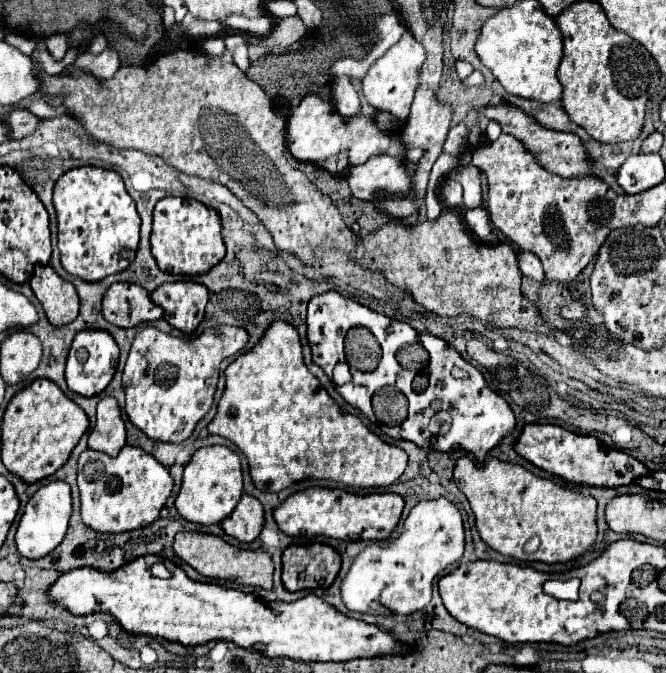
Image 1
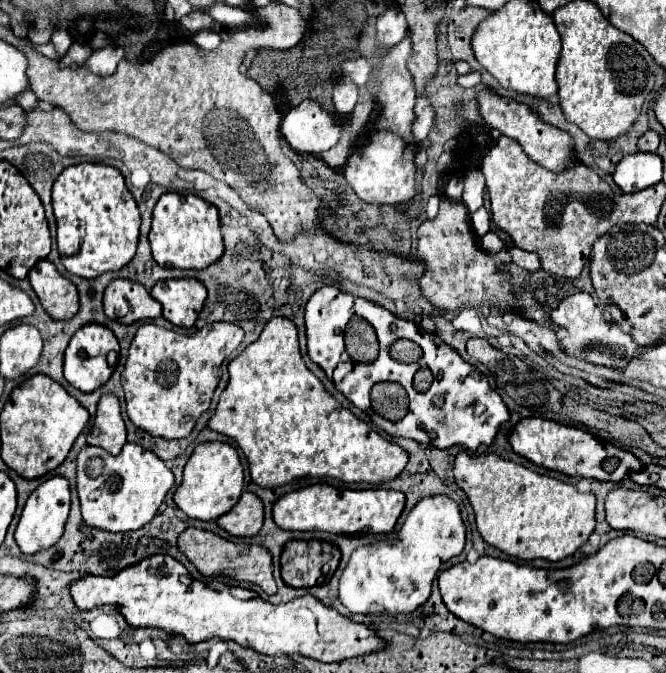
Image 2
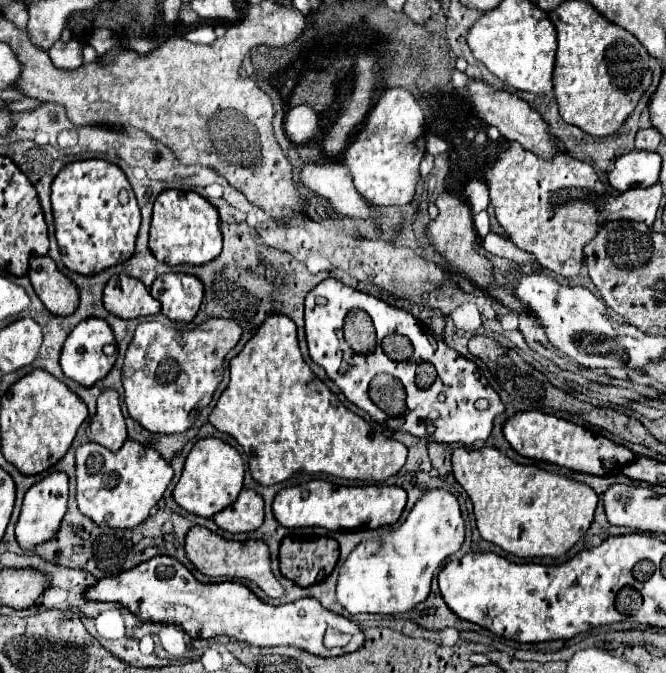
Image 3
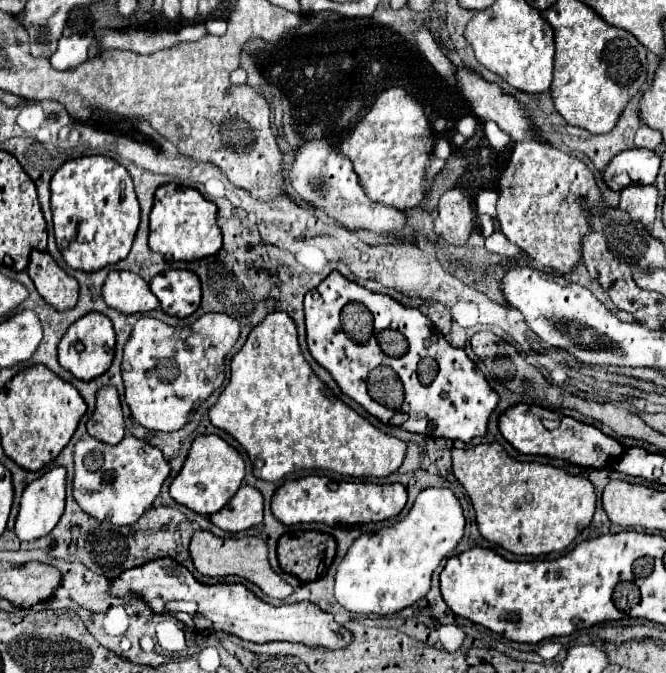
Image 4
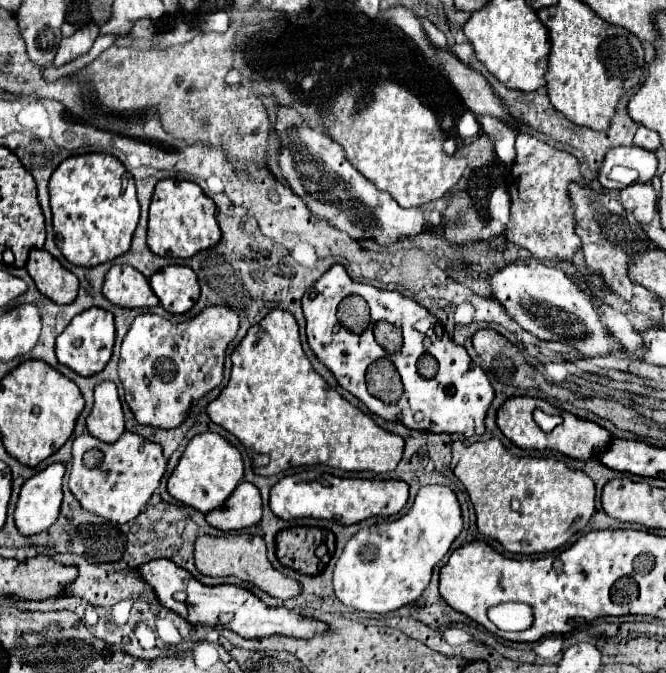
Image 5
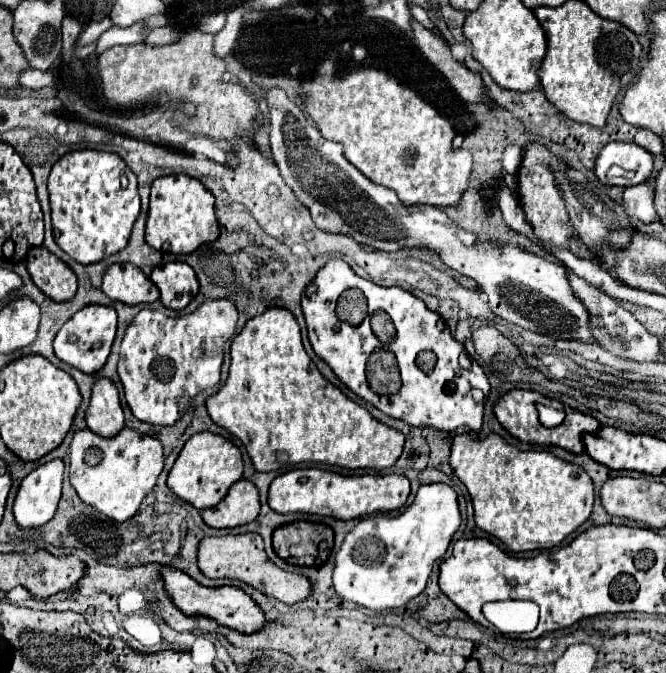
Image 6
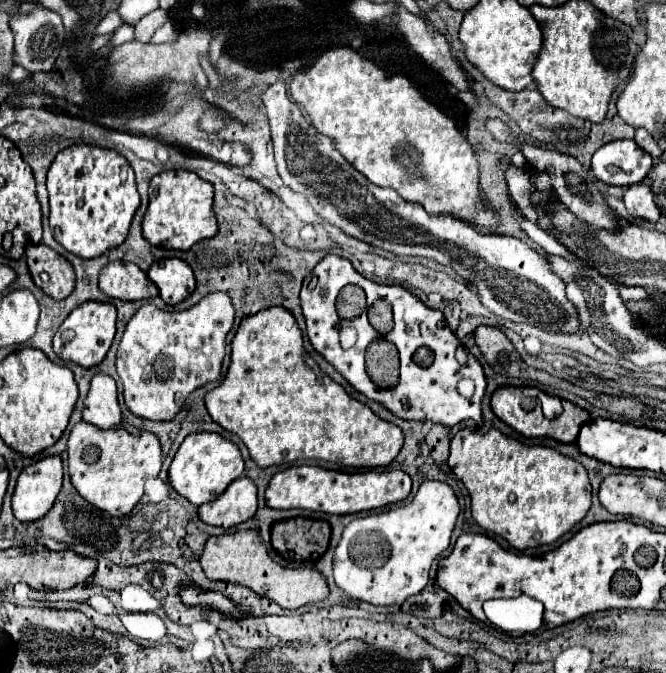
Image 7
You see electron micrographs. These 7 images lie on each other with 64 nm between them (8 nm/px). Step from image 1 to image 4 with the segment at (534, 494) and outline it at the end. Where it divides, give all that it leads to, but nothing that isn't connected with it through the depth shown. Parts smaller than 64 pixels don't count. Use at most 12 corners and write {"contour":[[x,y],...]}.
{"contour":[[452,448],[480,534],[518,556],[566,550],[594,516],[584,476]]}

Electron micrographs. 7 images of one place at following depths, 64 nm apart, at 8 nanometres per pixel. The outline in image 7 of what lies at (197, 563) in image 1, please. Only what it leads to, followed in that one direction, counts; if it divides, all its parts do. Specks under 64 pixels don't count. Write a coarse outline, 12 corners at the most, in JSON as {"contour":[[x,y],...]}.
{"contour":[[256,530],[208,538],[208,578],[282,608],[322,602],[322,572],[280,566]]}

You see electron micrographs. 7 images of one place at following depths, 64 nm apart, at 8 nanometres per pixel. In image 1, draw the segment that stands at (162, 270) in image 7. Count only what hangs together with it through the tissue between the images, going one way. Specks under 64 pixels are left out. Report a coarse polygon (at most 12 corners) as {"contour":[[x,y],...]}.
{"contour":[[194,280],[160,284],[152,302],[164,320],[192,332],[208,290]]}

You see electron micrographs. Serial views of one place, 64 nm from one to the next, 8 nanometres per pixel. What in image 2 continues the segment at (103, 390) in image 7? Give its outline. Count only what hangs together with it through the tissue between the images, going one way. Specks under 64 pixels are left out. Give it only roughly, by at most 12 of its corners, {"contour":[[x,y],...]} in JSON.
{"contour":[[104,394],[88,444],[112,456],[126,444],[126,426],[114,394]]}

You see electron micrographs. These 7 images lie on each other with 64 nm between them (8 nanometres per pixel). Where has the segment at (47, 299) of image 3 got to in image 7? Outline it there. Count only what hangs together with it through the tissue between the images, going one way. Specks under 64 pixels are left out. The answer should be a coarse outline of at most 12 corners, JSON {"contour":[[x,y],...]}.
{"contour":[[44,244],[26,248],[34,284],[54,300],[74,290],[74,268]]}

